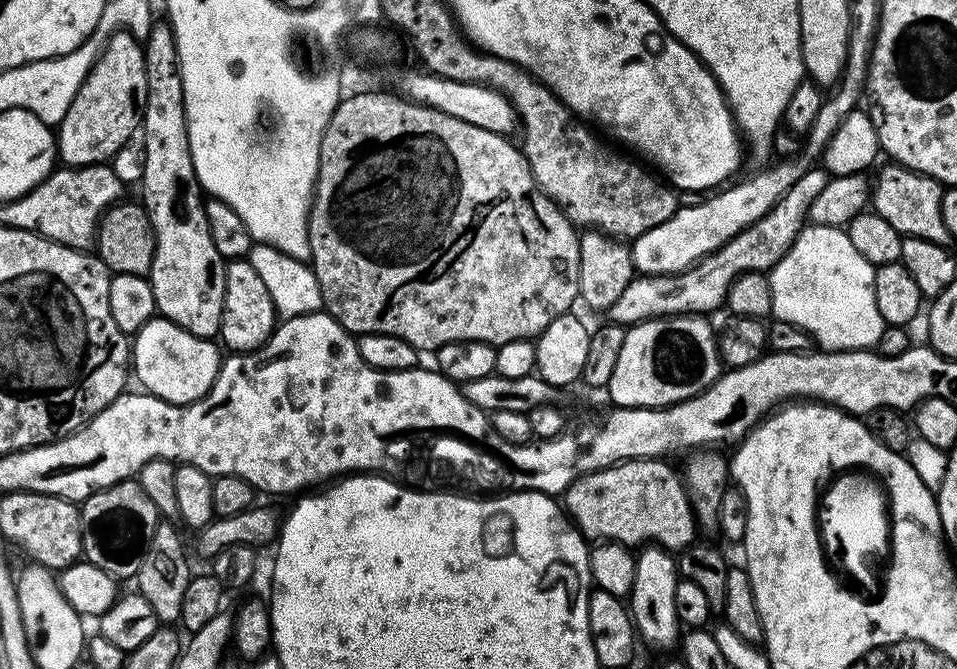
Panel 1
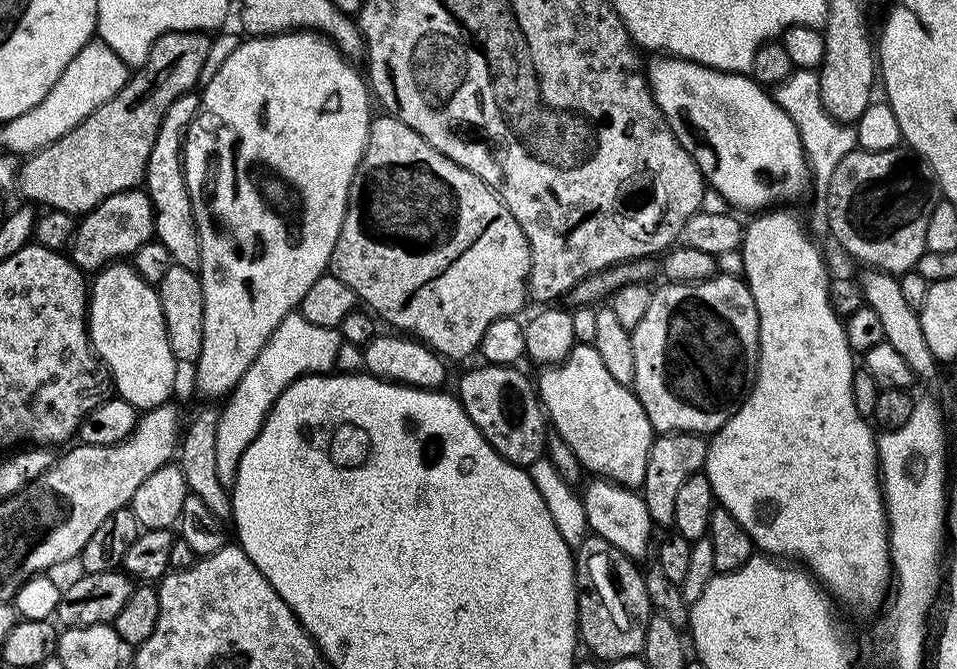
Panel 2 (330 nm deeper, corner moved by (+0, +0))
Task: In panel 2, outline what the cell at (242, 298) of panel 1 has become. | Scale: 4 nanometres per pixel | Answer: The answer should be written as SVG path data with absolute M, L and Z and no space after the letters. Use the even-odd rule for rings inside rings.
M193 90L182 94L174 103L168 107L164 115L164 121L160 123L158 138L154 138L154 150L150 150L148 159L148 171L146 173L146 191L152 200L155 211L155 239L169 251L173 264L181 264L186 270L199 273L200 271L200 235L196 233L196 223L192 213L192 199L186 186L184 177L184 142L186 133L192 127L192 121L202 111L202 96L199 91Z

